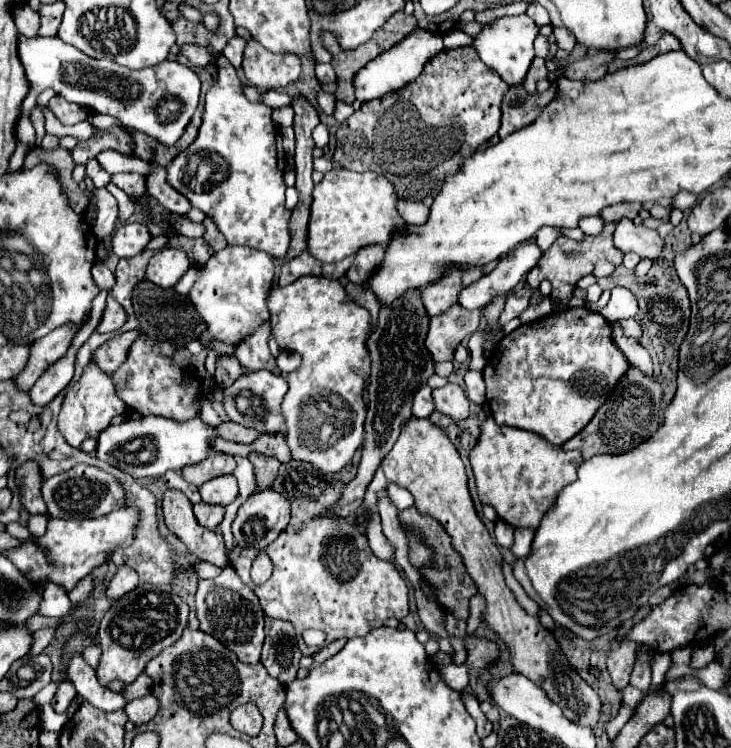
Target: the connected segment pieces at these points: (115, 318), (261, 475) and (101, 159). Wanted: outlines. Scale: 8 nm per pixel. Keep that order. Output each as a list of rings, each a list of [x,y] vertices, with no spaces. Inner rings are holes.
[[[110,296],[108,298],[108,304],[106,304],[106,310],[104,310],[104,316],[102,316],[102,322],[98,326],[98,332],[114,332],[114,330],[120,330],[126,322],[126,312],[124,308]]]
[[[250,454],[248,458],[254,464],[256,490],[268,490],[268,488],[272,488],[274,480],[278,476],[280,462],[276,462],[276,458],[260,458],[258,454]]]
[[[114,150],[100,152],[96,156],[98,164],[108,172],[108,174],[118,174],[118,172],[138,172],[142,176],[148,176],[150,164],[140,160],[140,158],[124,158],[124,154],[116,154]]]

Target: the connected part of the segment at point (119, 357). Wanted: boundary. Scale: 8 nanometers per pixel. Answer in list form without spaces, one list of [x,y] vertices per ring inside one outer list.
[[[132,330],[132,332],[118,334],[112,340],[104,342],[92,354],[92,362],[96,366],[100,366],[100,370],[104,370],[104,374],[114,374],[122,366],[124,354],[128,352],[128,346],[132,344],[132,338],[136,338],[136,334],[138,334],[138,330]]]

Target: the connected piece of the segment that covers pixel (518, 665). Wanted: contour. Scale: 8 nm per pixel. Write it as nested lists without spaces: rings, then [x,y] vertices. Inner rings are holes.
[[[410,418],[400,432],[394,448],[384,458],[382,468],[390,482],[406,488],[414,496],[416,510],[424,516],[432,516],[434,520],[438,520],[452,538],[452,548],[462,556],[466,572],[470,574],[478,588],[478,594],[486,602],[482,620],[508,648],[514,672],[524,674],[536,686],[540,686],[548,694],[548,698],[562,708],[562,714],[568,720],[580,726],[590,726],[592,732],[596,732],[602,702],[598,694],[588,686],[588,682],[582,680],[576,668],[566,660],[560,644],[556,642],[556,634],[544,628],[538,616],[528,614],[504,584],[502,554],[482,520],[476,516],[472,498],[468,494],[464,464],[448,436],[428,418]]]

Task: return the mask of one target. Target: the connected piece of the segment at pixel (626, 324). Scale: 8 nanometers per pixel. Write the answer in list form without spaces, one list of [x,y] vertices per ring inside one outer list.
[[[628,318],[628,320],[622,320],[620,324],[622,324],[622,328],[624,328],[624,334],[626,334],[626,336],[636,338],[636,340],[642,336],[642,330],[640,330],[640,326],[638,326],[638,322],[636,322],[636,320]]]

